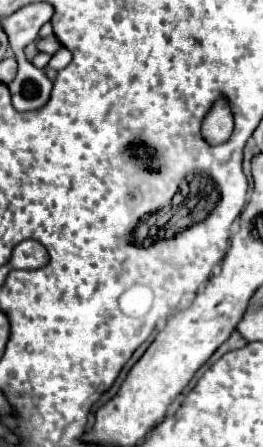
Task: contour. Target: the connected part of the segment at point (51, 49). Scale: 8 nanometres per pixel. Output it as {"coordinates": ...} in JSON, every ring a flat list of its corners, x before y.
{"coordinates":[[54,35,47,38,41,38,37,41,37,47,40,52,55,54,60,49,61,44]]}

